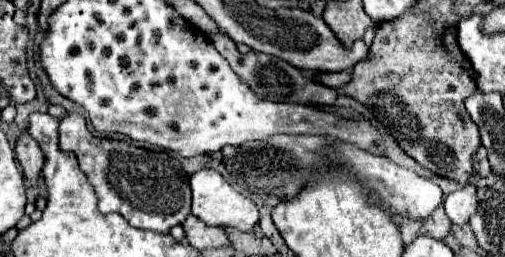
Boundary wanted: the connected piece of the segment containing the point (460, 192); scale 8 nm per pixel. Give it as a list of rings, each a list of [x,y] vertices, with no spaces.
[[[468,180],[464,186],[460,186],[458,190],[450,192],[444,198],[444,206],[446,206],[448,218],[454,224],[464,226],[470,220],[470,216],[476,212],[476,206],[478,206],[476,184],[472,184],[472,180]]]

